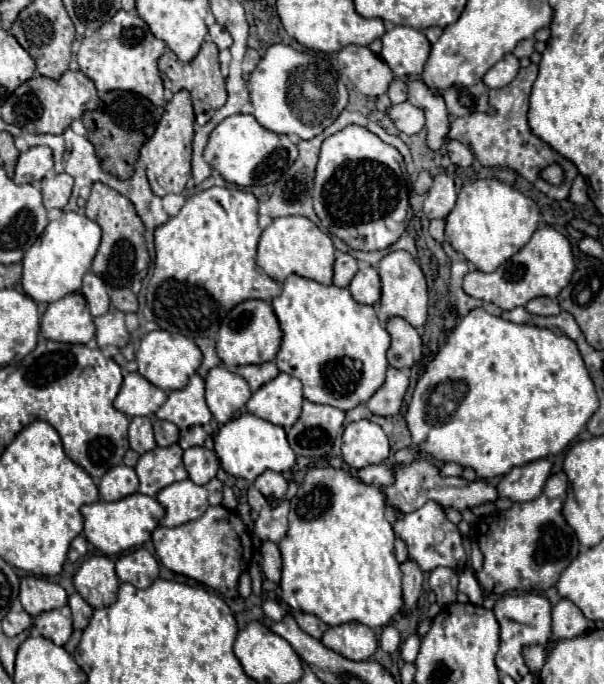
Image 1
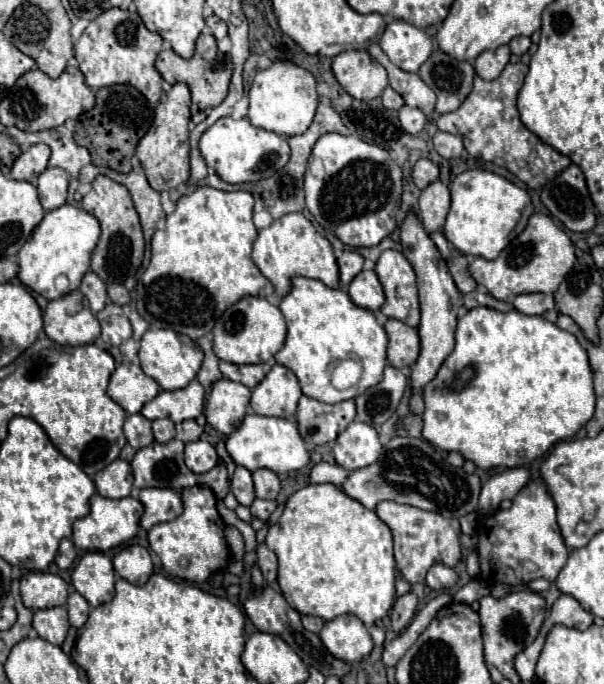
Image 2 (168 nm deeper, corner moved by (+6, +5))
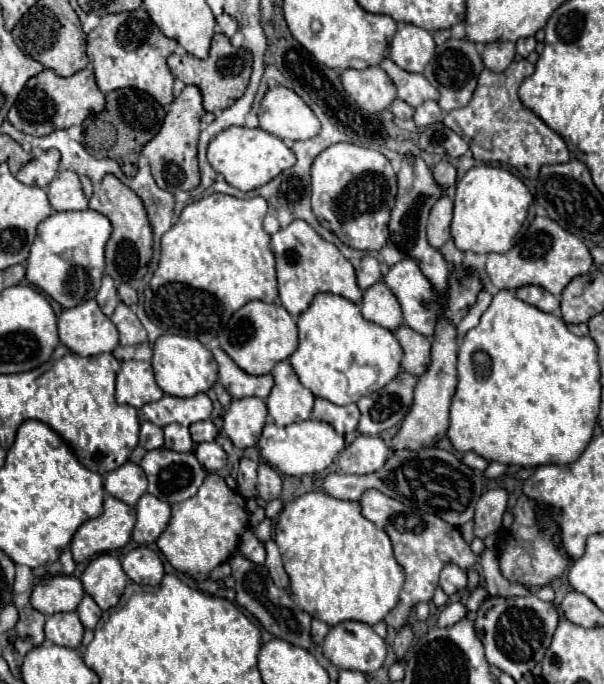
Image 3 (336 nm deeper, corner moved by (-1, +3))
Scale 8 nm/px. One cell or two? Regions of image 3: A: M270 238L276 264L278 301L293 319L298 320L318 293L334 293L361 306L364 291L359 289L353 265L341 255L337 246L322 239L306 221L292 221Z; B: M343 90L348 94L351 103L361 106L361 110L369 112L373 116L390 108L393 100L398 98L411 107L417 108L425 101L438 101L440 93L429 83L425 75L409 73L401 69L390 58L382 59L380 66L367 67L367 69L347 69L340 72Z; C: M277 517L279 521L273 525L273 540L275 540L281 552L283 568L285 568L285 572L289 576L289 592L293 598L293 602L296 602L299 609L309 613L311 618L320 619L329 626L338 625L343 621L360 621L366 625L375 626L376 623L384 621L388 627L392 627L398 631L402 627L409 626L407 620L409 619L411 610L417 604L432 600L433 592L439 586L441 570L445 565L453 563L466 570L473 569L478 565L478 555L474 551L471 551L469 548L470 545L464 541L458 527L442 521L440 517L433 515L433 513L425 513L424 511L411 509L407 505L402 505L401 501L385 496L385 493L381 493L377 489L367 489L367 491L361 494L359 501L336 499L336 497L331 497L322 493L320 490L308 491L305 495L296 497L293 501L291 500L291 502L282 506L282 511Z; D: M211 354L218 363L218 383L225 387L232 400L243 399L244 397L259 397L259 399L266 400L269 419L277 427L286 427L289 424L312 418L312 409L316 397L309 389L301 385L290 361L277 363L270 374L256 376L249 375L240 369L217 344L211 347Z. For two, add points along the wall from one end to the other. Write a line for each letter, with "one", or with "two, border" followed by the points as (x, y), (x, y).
A: one
B: two, border (380, 66), (393, 83), (396, 97)
C: two, border (358, 501), (360, 512), (388, 536), (394, 558), (403, 573), (396, 604), (384, 620)
D: two, border (271, 374), (273, 384), (266, 399)

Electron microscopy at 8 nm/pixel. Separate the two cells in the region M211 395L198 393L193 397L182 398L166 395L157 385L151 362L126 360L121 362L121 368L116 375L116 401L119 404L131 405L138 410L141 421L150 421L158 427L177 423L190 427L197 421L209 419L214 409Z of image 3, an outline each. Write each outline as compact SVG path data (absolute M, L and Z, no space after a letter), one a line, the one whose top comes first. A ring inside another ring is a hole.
M126 360L116 375L116 401L141 409L147 403L154 403L163 397L163 390L157 385L151 362Z
M206 393L189 398L163 394L159 401L147 403L138 409L138 416L141 421L150 421L161 428L173 423L189 428L197 421L209 419L214 409L212 398Z

